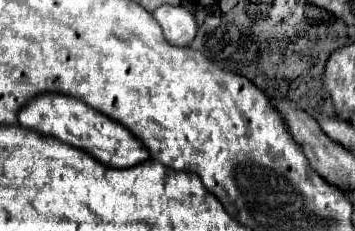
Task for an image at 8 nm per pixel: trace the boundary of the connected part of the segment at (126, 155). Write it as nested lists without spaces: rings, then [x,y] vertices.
[[[48,93],[48,95],[36,97],[20,111],[18,117],[20,117],[22,127],[36,131],[40,135],[58,139],[62,143],[68,143],[68,145],[92,155],[96,161],[100,161],[106,167],[126,169],[126,167],[134,167],[148,159],[146,147],[142,147],[142,143],[138,143],[138,139],[134,139],[134,135],[130,135],[130,131],[126,131],[122,125],[114,123],[110,117],[86,107],[82,101],[66,97],[66,95]]]

